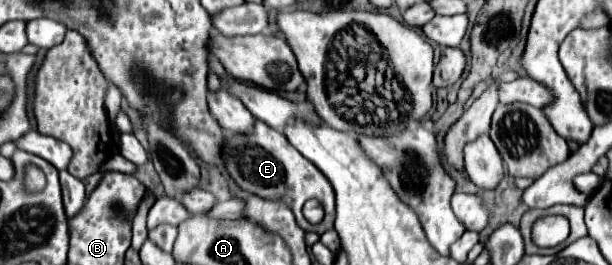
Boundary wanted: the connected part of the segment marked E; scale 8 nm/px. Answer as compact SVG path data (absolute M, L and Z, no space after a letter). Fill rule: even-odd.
M256 121L254 131L246 135L236 135L226 131L226 145L224 145L224 165L230 175L230 179L242 187L244 191L250 191L262 199L270 201L282 201L286 203L294 215L298 225L304 231L314 231L322 235L324 231L334 227L334 217L336 217L336 207L334 207L334 189L328 183L328 179L316 169L314 163L308 163L290 143L288 139L280 133L268 127L262 121ZM308 199L318 199L324 207L324 219L318 225L312 225L304 219L302 207Z

